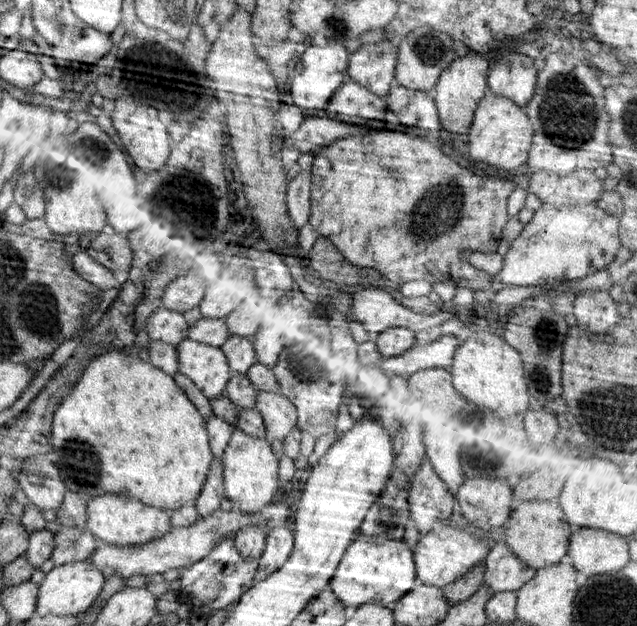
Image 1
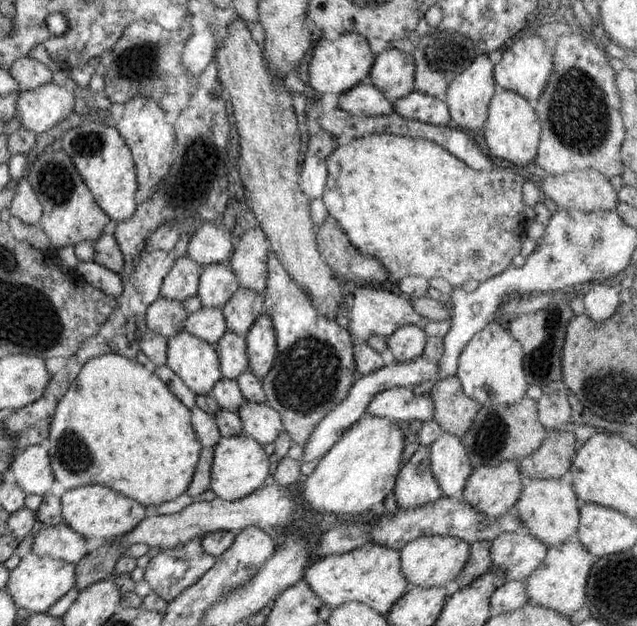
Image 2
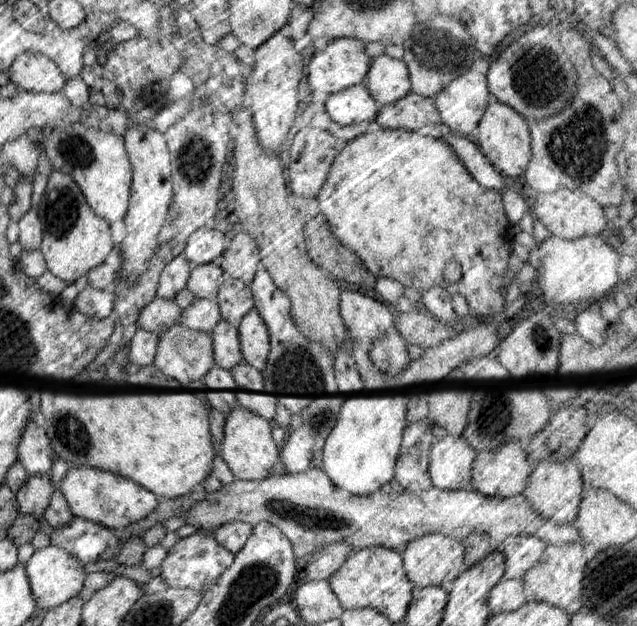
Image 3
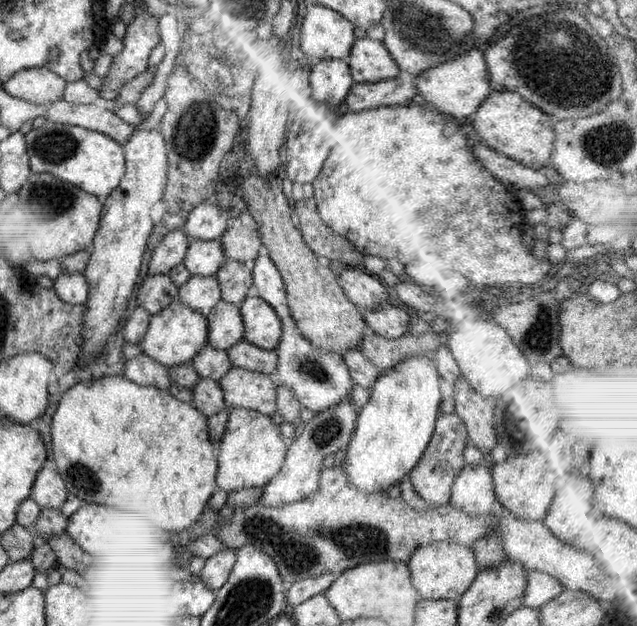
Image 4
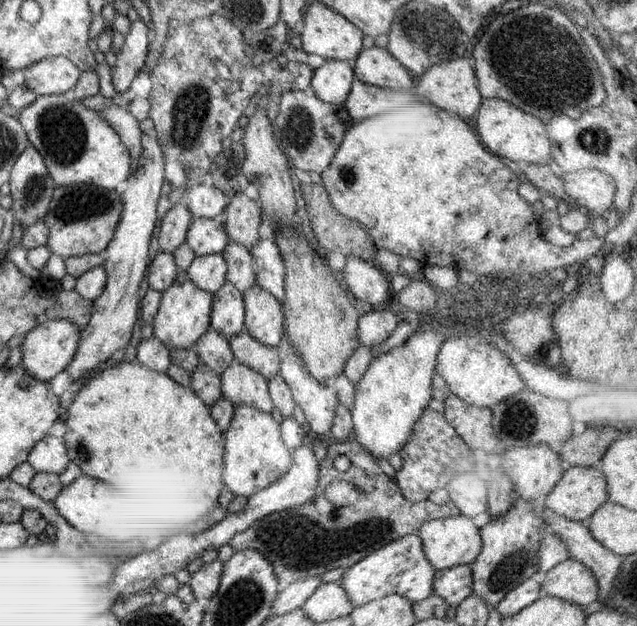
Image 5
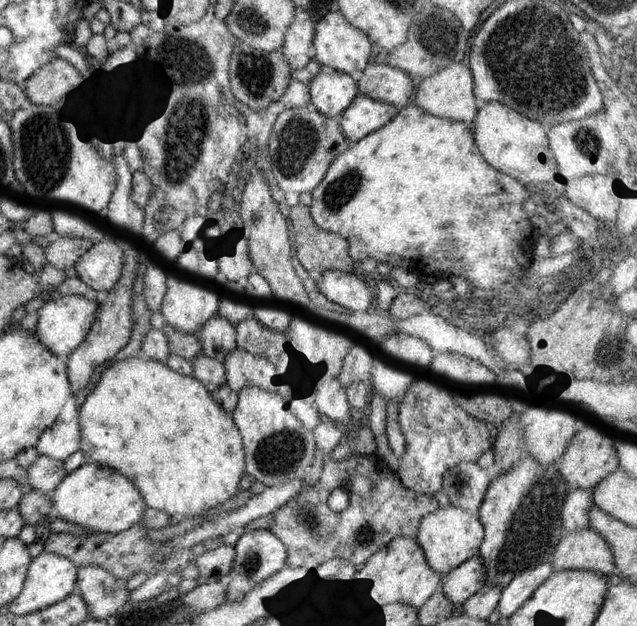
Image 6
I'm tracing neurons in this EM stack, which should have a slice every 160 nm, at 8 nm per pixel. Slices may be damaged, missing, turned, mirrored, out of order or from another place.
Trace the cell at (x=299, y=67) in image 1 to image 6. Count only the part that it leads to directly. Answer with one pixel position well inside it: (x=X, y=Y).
(x=338, y=43)

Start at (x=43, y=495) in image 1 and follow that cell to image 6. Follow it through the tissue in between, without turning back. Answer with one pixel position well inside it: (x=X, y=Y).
(x=63, y=440)

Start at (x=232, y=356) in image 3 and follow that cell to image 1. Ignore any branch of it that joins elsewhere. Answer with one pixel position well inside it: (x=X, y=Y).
(x=238, y=350)

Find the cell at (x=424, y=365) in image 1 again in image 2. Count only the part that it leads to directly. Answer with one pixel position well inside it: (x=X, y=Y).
(x=418, y=371)

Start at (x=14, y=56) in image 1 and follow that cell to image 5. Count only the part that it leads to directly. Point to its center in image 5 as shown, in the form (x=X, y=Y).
(x=56, y=76)

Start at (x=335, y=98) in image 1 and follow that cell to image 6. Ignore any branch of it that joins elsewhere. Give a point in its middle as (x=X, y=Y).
(x=333, y=94)

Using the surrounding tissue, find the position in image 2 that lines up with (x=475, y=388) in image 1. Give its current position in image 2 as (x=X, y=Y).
(x=486, y=390)

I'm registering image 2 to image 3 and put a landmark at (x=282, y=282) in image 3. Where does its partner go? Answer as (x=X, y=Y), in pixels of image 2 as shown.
(x=291, y=279)

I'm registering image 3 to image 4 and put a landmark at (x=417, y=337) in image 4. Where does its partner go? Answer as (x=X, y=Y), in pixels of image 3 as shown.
(x=403, y=365)

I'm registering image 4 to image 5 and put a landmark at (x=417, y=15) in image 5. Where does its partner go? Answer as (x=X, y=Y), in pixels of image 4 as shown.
(x=413, y=7)

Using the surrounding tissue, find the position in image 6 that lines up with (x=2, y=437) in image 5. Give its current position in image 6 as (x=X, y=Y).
(x=6, y=427)

